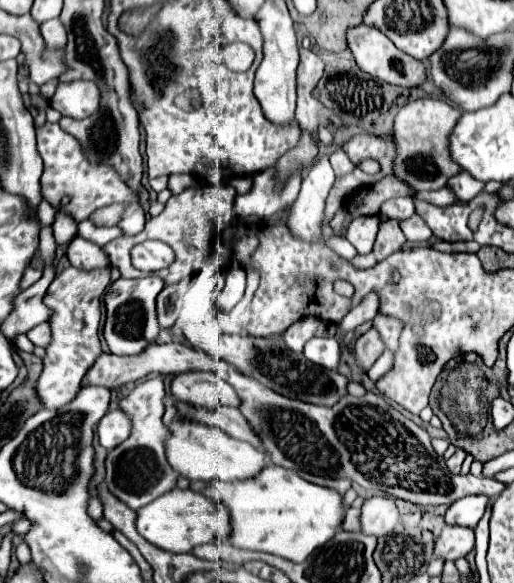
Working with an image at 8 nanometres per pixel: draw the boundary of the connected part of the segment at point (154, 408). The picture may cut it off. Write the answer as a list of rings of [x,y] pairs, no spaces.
[[[162,376],[144,380],[138,384],[130,394],[126,394],[118,408],[124,410],[130,416],[132,422],[132,434],[114,450],[108,452],[106,458],[106,486],[108,490],[122,500],[132,510],[138,510],[152,502],[154,498],[162,496],[164,492],[172,490],[176,486],[178,474],[170,468],[164,456],[164,440],[168,436],[166,426],[162,424],[164,414],[164,382]]]

